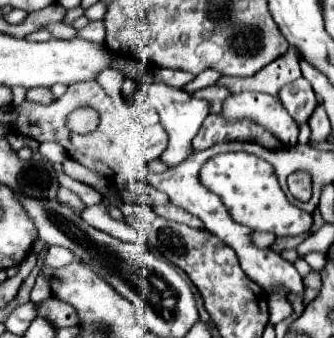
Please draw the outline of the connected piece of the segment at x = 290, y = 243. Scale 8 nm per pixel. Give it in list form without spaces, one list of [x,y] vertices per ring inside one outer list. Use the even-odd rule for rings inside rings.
[[[301,234],[301,236],[293,236],[293,238],[277,238],[273,250],[283,250],[283,248],[297,248],[297,244],[301,244],[309,234]]]

